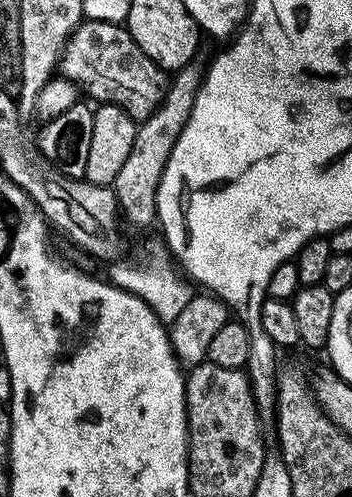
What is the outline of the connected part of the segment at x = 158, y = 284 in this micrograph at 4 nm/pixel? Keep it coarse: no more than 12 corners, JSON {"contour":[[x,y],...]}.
{"contour":[[162,231],[139,264],[119,260],[108,281],[149,304],[170,326],[197,296]]}

